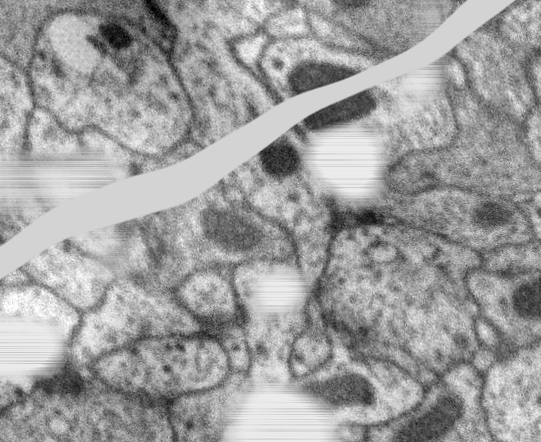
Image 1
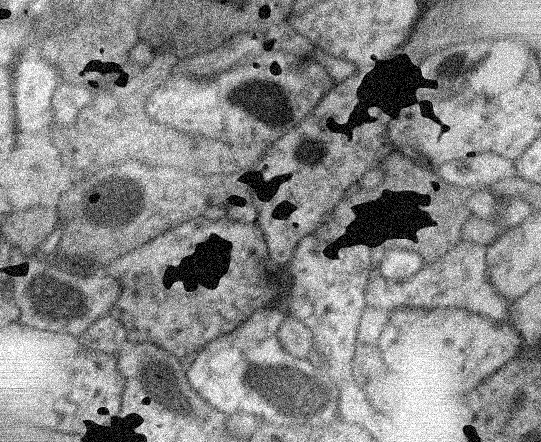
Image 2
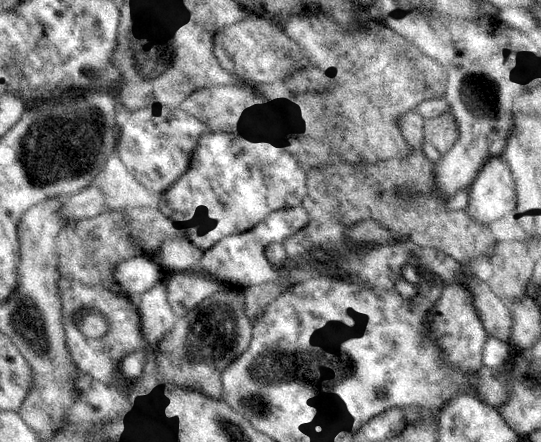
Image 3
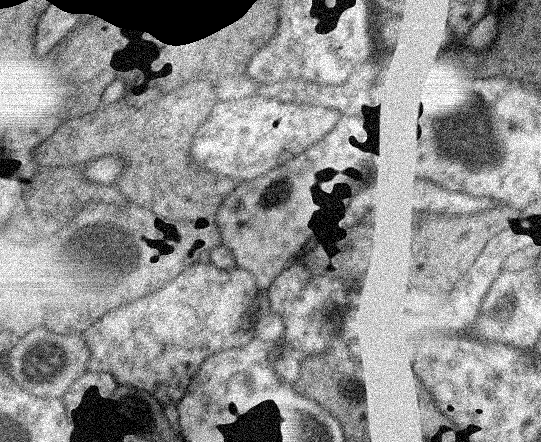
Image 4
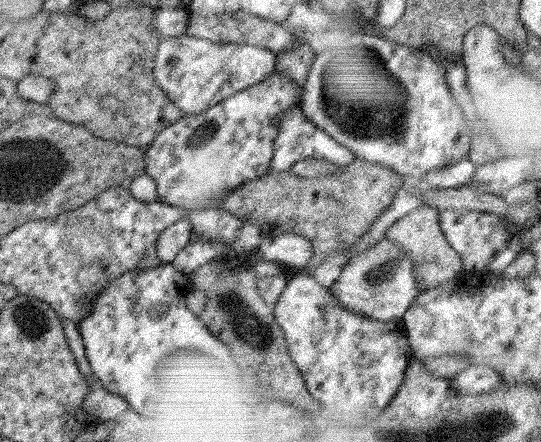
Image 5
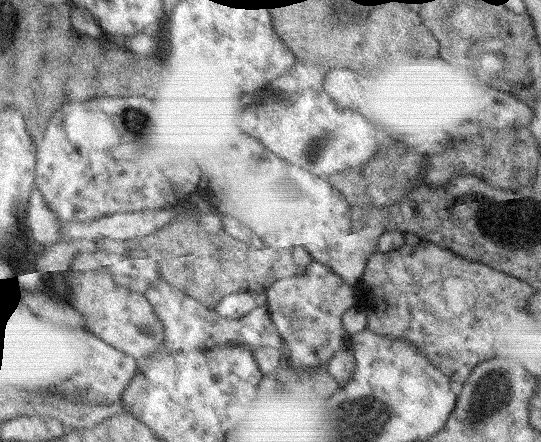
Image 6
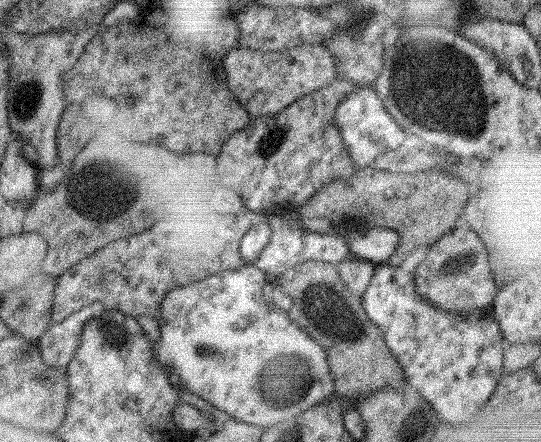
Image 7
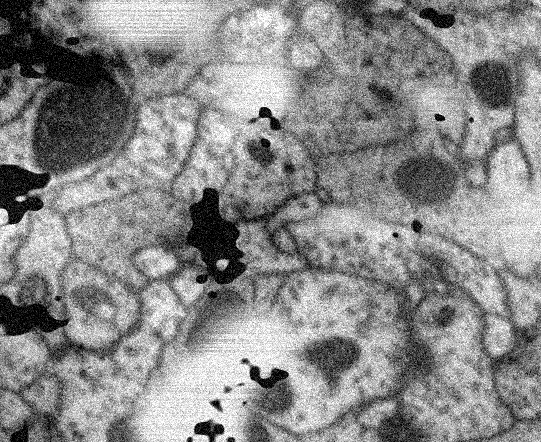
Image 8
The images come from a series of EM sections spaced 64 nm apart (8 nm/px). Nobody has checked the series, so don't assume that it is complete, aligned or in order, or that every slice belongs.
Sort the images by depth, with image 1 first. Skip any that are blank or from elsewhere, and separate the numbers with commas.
1, 2, 6, 4, 5, 7, 8, 3

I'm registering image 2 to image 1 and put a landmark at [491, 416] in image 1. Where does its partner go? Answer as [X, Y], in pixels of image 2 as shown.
[121, 392]

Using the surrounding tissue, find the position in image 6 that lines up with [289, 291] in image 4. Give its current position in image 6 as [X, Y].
[324, 286]

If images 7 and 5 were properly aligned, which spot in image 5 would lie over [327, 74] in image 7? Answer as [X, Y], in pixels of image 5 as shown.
[262, 77]

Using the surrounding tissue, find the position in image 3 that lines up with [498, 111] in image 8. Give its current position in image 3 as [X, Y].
[489, 123]

